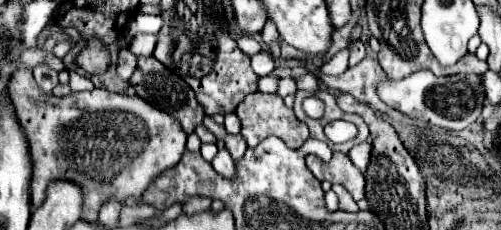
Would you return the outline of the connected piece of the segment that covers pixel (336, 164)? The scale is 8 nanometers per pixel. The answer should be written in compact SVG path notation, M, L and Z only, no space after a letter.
M333 153L329 162L321 161L315 155L308 155L305 158L307 167L319 181L329 183L341 183L355 201L365 199L365 177L363 173L351 163L347 155Z

